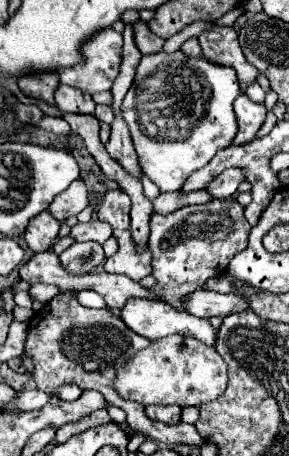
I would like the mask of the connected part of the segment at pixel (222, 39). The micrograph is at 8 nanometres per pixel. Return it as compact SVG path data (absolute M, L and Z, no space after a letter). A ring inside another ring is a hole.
M212 26L204 30L200 36L202 54L222 66L232 66L238 72L240 86L246 90L248 84L252 84L258 76L258 70L252 68L252 64L246 62L240 46L238 46L238 34L234 26Z

